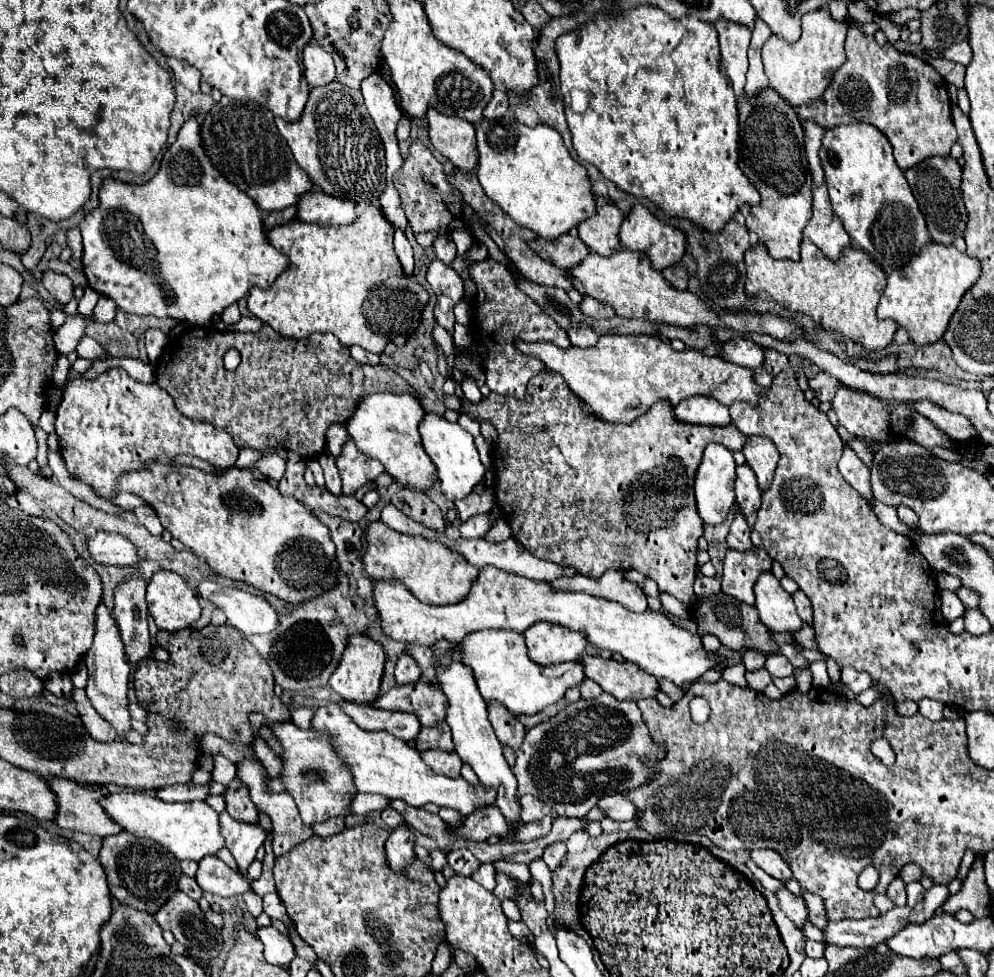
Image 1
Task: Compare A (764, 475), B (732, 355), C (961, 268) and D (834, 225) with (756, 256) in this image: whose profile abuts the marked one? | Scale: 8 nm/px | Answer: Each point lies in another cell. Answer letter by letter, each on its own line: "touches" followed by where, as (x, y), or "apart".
A: apart
B: apart
C: touches (878, 302)
D: touches (823, 251)

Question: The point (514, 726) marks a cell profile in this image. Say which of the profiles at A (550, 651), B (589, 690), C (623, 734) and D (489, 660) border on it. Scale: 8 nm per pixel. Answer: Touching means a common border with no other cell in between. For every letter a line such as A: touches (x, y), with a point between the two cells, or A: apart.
A: apart
B: apart
C: touches (522, 742)
D: touches (503, 704)

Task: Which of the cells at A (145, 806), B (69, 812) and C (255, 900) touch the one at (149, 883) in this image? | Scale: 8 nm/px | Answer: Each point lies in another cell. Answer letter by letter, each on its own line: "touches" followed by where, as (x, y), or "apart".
A: touches (155, 842)
B: touches (112, 834)
C: apart

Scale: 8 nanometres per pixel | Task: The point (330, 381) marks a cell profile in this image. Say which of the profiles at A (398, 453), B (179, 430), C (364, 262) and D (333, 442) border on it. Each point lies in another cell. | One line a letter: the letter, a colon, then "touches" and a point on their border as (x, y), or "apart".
A: touches (373, 393)
B: touches (192, 418)
C: touches (307, 335)
D: touches (327, 430)

